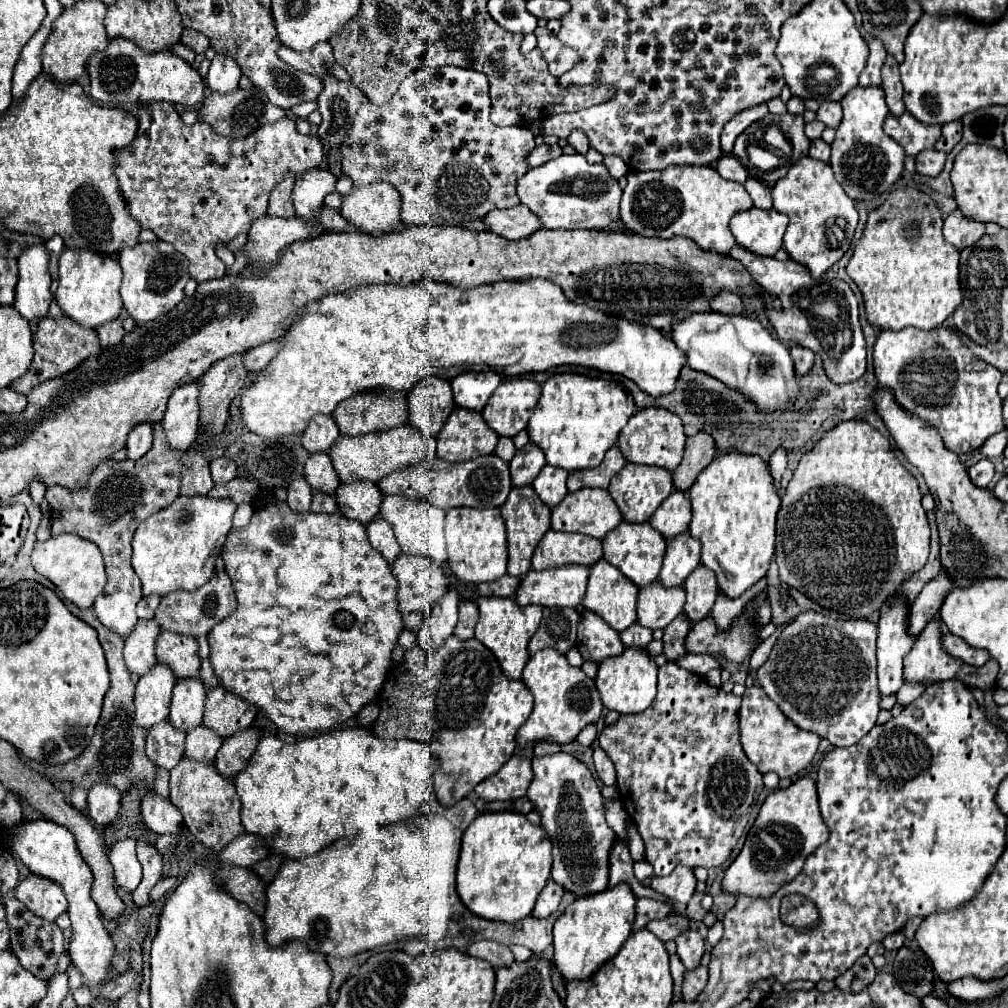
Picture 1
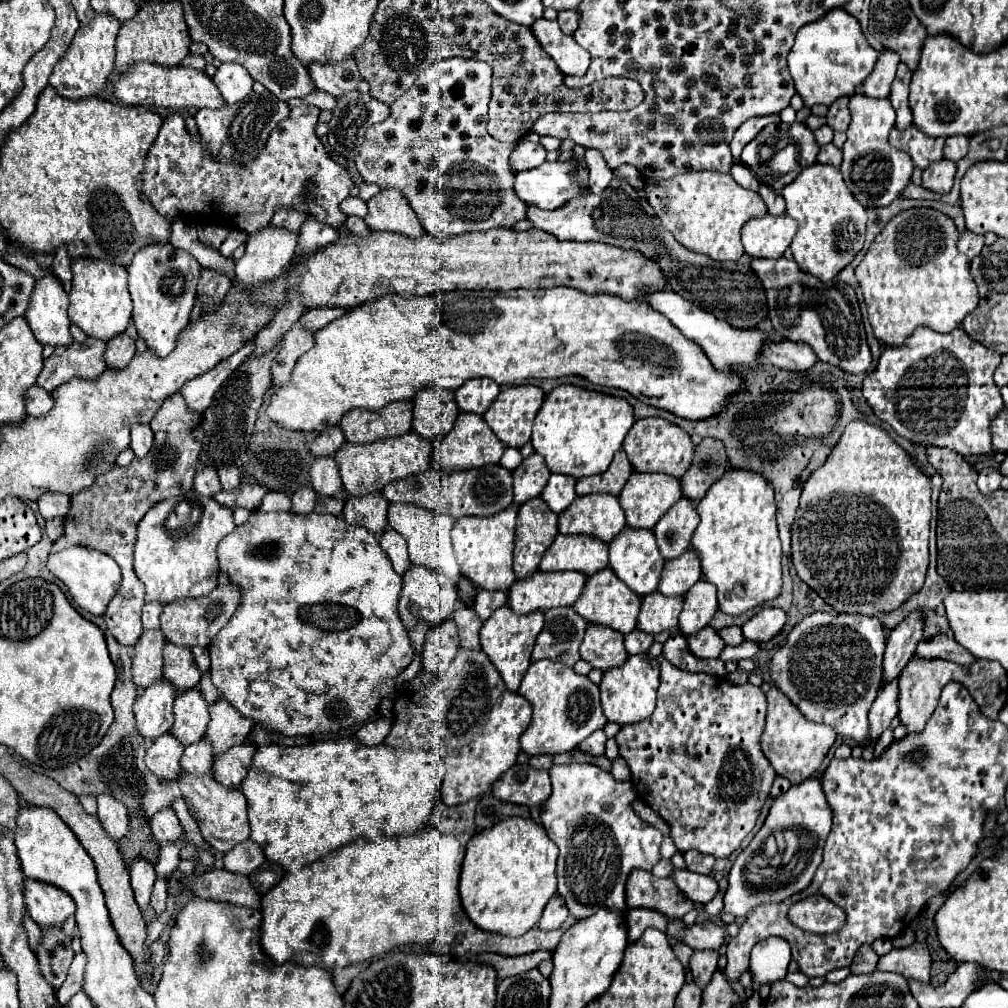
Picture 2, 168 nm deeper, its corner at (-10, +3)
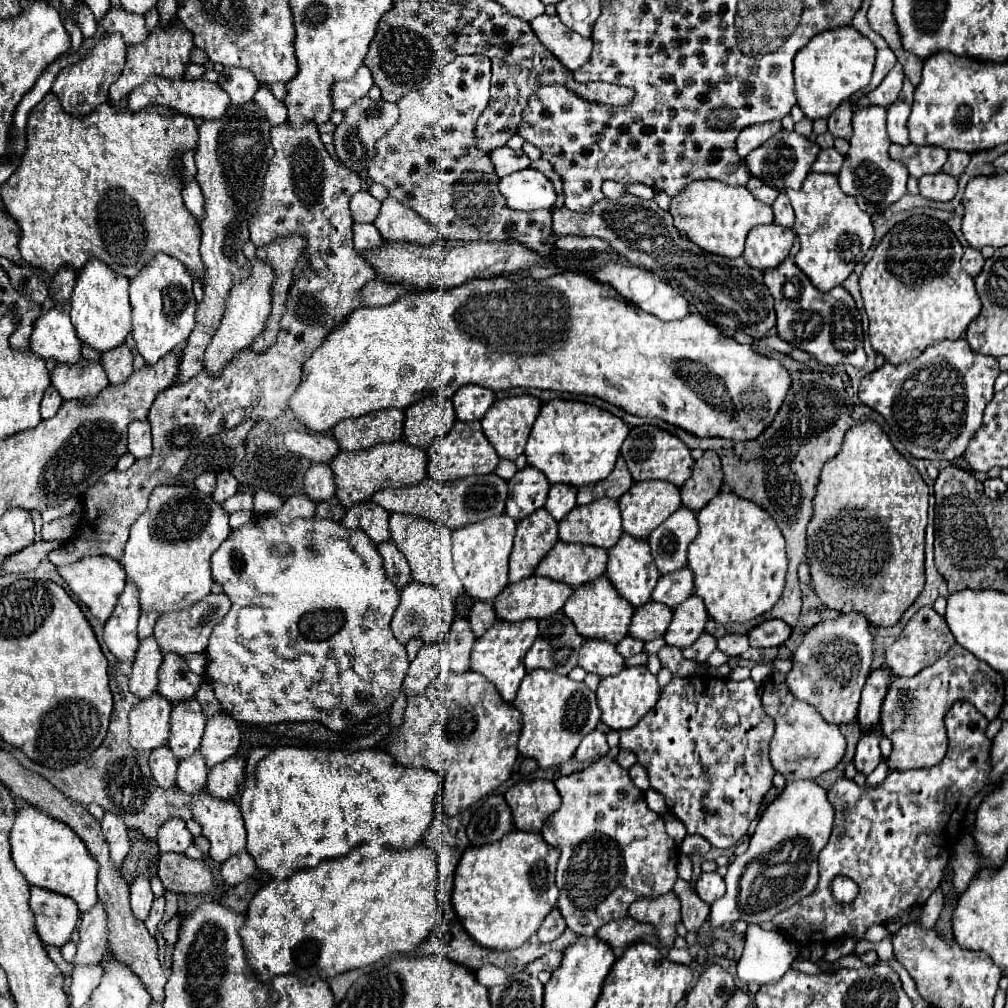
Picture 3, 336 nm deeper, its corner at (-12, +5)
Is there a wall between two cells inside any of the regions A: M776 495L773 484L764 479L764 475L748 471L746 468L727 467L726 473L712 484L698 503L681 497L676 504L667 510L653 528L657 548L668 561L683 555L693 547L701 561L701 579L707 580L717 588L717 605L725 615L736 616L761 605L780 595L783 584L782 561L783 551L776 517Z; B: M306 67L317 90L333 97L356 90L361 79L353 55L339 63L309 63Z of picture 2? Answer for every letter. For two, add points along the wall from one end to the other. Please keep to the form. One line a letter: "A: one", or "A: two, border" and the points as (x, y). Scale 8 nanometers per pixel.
A: two, border (696, 503), (695, 508), (699, 519), (691, 535), (691, 546)
B: one

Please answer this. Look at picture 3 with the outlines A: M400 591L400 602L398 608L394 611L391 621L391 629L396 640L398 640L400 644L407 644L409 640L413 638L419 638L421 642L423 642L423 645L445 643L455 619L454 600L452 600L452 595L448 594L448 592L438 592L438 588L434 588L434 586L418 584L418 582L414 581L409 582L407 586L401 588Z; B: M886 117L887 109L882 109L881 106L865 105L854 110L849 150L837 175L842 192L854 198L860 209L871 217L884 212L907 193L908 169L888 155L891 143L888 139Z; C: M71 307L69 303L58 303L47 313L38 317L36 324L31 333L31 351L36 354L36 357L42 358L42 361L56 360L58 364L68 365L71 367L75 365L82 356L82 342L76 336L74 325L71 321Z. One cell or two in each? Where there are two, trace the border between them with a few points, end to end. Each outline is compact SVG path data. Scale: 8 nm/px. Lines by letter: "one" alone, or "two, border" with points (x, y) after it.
A: one
B: one
C: one

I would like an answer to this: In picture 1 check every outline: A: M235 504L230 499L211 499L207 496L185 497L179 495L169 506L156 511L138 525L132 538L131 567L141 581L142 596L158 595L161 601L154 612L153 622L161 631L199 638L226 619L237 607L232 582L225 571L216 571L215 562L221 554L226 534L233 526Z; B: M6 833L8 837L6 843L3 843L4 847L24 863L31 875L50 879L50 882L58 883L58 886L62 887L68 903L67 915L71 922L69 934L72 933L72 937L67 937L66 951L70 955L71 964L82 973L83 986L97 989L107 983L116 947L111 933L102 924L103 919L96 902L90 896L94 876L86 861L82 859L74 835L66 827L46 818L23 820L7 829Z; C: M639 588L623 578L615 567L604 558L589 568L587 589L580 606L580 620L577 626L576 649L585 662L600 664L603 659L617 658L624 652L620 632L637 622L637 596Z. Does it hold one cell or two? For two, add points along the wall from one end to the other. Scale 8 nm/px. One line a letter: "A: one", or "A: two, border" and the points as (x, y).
A: two, border (216, 571), (208, 580), (192, 591), (175, 590), (161, 598)
B: one
C: two, border (580, 609), (591, 610), (619, 632)

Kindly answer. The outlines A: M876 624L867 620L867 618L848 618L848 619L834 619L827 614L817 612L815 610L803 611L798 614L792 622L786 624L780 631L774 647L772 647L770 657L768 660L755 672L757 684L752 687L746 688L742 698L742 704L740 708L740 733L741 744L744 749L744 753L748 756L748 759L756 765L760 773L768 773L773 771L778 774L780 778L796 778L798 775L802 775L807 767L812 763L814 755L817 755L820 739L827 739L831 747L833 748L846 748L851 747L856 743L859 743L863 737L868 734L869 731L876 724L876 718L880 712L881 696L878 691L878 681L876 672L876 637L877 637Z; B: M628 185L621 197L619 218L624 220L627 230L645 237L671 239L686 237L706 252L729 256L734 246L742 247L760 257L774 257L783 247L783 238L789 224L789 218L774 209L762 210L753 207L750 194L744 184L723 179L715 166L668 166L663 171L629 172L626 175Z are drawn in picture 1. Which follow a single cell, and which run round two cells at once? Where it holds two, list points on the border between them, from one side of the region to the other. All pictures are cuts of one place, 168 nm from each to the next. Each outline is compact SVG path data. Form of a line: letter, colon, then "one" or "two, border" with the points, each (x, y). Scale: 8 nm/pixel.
A: two, border (757, 684), (762, 687), (767, 696), (794, 723), (805, 730), (815, 732), (821, 737)
B: two, border (752, 205), (749, 209), (738, 212), (729, 220), (729, 230), (733, 234), (737, 245)

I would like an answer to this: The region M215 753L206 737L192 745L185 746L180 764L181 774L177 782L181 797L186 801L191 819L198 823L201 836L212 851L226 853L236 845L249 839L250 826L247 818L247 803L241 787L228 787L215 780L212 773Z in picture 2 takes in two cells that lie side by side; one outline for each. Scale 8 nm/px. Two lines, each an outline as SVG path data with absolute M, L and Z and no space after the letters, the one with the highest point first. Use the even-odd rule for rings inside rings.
M206 737L192 745L185 746L180 764L181 771L191 775L211 775L215 753Z
M181 771L177 778L181 797L186 801L191 819L198 823L201 836L212 851L226 853L249 839L250 826L247 803L241 787L228 787L215 780L214 775L191 775Z

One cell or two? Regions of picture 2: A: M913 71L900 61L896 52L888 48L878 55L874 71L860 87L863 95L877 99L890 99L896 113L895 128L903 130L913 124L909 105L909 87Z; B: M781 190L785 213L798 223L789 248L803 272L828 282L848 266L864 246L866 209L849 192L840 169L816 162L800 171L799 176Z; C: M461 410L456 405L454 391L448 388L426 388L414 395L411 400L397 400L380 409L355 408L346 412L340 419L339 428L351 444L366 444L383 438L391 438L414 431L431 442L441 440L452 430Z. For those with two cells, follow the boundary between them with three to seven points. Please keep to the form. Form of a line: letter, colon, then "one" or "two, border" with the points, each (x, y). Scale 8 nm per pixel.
A: two, border (900, 61), (897, 64), (894, 79), (891, 82), (890, 91), (887, 96)
B: one
C: two, border (411, 398), (413, 405), (412, 430)

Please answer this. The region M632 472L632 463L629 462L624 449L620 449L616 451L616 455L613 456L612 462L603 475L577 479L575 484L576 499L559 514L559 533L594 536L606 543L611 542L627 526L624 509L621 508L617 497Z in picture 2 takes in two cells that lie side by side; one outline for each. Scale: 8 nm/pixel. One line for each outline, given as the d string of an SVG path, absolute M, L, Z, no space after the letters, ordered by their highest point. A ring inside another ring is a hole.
M620 449L616 451L616 455L613 456L612 462L603 475L592 475L577 479L575 484L576 494L585 496L594 493L608 493L618 497L632 472L632 463L629 462L624 449Z
M608 493L577 495L558 519L559 533L594 536L606 543L626 526L626 515L619 499Z

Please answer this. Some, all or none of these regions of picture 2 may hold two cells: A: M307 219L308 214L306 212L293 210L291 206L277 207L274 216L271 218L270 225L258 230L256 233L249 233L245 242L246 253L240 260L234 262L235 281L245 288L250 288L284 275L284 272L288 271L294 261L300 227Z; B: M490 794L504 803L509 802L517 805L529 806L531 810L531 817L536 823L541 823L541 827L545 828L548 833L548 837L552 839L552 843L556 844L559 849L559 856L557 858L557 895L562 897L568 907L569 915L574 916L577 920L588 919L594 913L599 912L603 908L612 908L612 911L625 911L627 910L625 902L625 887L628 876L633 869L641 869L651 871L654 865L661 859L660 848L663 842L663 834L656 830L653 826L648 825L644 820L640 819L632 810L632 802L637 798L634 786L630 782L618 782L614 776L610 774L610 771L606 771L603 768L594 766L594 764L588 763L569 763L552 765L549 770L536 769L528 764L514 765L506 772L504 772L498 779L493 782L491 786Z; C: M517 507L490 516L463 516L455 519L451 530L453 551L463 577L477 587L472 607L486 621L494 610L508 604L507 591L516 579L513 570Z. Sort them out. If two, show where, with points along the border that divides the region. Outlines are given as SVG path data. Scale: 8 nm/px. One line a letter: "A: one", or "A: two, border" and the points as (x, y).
A: two, border (270, 225), (280, 226), (298, 233)
B: two, border (549, 770), (550, 792), (538, 808), (539, 822)
C: two, border (478, 590), (484, 588), (506, 591)

